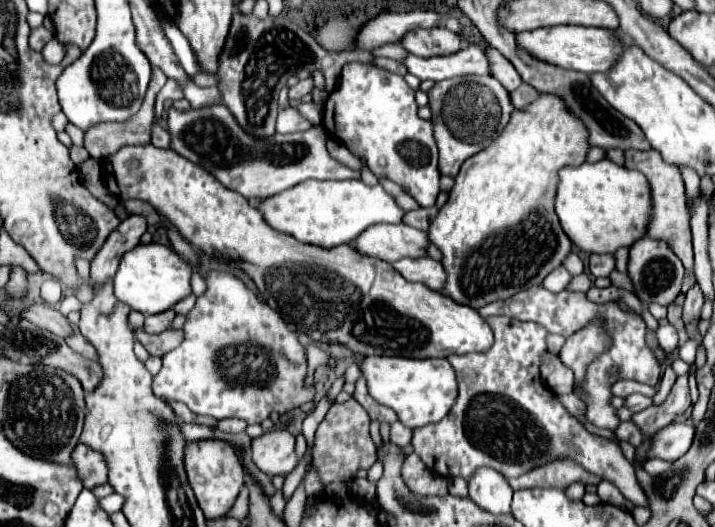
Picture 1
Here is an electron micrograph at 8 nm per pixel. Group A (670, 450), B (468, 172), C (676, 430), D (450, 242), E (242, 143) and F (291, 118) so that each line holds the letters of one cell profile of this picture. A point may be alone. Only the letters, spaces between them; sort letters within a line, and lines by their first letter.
A C
B D
E
F

